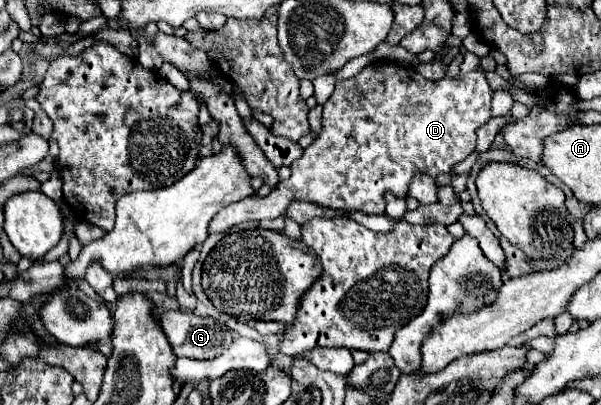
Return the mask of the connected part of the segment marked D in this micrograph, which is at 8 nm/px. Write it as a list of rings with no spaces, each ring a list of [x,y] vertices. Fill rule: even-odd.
[[[375,61],[359,75],[337,83],[333,95],[323,105],[323,131],[319,139],[291,163],[291,177],[281,181],[279,189],[273,189],[267,197],[247,197],[223,209],[223,213],[211,221],[209,235],[223,233],[229,227],[247,221],[275,219],[285,213],[289,199],[313,201],[331,209],[381,215],[387,205],[385,195],[407,197],[409,183],[417,173],[427,173],[433,179],[437,175],[455,177],[455,165],[475,151],[475,129],[491,119],[491,97],[493,89],[489,87],[487,77],[479,71],[465,73],[463,79],[443,77],[439,81],[429,81],[415,69],[407,69],[395,61]]]

